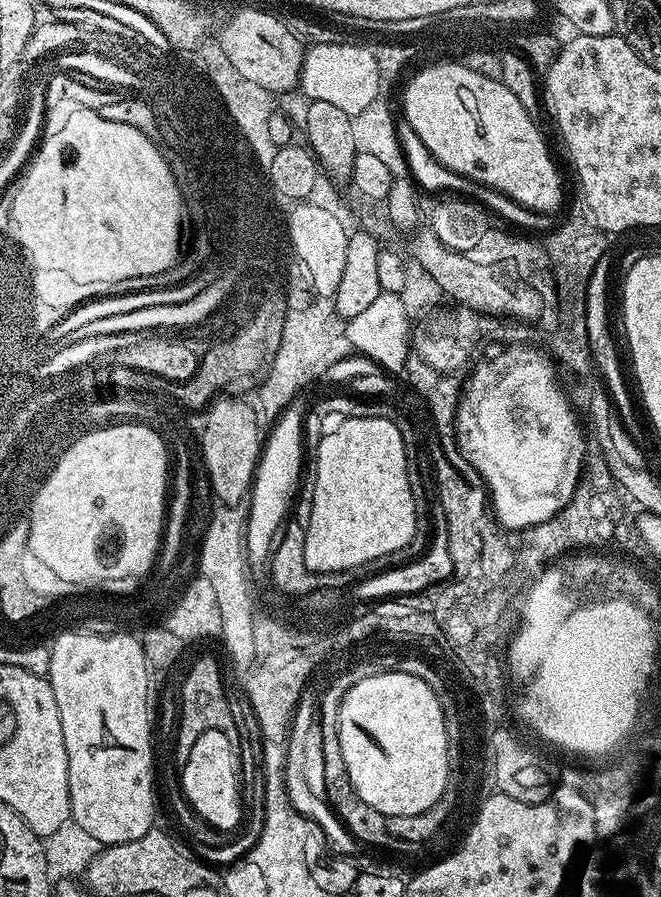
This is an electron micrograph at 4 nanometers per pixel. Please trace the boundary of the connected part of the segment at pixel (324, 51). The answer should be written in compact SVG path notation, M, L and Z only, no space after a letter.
M341 42L313 44L305 51L298 88L308 95L309 101L331 102L338 110L346 110L346 114L353 117L381 95L380 87L382 81L371 47Z

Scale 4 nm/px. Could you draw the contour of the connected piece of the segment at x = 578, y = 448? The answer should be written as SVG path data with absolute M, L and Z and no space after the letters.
M517 349L500 359L492 356L478 364L471 369L459 395L454 415L457 446L486 485L501 525L508 530L527 530L549 520L574 494L586 459L584 432L576 421L577 409L566 402L565 394L560 396L553 383L552 369L539 353Z

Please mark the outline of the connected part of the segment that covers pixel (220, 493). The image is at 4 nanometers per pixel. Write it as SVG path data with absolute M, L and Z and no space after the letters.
M225 394L207 409L204 433L198 436L206 480L212 483L212 492L224 506L236 506L249 495L254 483L256 466L260 463L262 434L255 425L254 413L247 399Z

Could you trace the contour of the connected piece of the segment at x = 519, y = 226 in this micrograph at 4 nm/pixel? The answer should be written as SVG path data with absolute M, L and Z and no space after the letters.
M400 118L395 123L397 140L401 146L401 152L405 156L405 161L408 164L410 177L413 181L416 180L418 187L424 188L422 190L425 193L447 194L449 196L460 197L464 200L470 200L484 208L488 212L489 217L496 220L497 218L500 219L497 221L503 222L509 229L515 230L520 234L531 234L530 232L547 234L552 232L554 221L552 222L553 217L549 213L536 212L533 208L522 206L522 202L514 202L514 198L510 198L490 186L479 184L476 180L471 180L454 170L450 170L445 164L438 162L438 158L434 158L434 154L430 154L426 142L422 142L422 138L418 138L414 126L410 126L408 120Z

